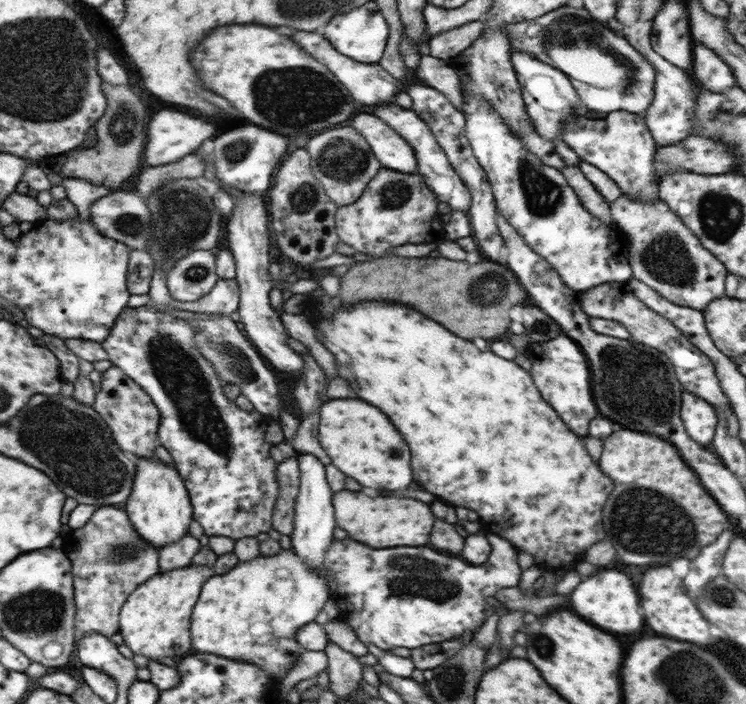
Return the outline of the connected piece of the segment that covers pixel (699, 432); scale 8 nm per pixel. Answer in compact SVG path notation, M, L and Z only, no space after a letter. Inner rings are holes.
M682 391L681 402L683 402L683 426L695 442L707 444L714 438L717 428L718 415L714 407L706 401L685 391Z

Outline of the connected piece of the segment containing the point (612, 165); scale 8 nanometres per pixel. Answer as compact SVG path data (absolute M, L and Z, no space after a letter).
M617 110L609 112L604 119L587 119L580 114L573 124L566 121L559 129L561 139L579 160L604 172L617 184L621 194L629 196L629 200L651 202L653 198L658 198L658 182L654 175L655 142L640 115Z

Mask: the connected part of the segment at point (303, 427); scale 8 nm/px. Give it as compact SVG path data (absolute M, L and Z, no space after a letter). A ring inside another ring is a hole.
M317 410L309 412L307 418L303 418L301 424L298 423L297 432L295 432L295 436L293 436L293 440L289 444L295 452L311 454L315 458L319 458L319 462L323 466L327 466L329 464L329 456L321 450L321 446L317 442L317 420L319 420Z

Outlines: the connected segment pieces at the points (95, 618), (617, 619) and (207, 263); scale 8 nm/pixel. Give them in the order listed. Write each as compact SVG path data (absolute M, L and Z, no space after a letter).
M114 505L99 507L87 526L75 530L64 540L63 550L71 559L74 572L74 600L78 606L75 618L77 651L79 641L87 634L99 633L111 637L121 630L121 606L125 604L127 596L137 590L139 584L145 584L161 570L160 552L157 552L155 546L151 546L151 542L141 538L131 522L130 514Z
M603 570L603 574L597 572L595 576L583 580L569 594L569 604L575 610L575 614L579 614L581 618L587 618L593 626L599 626L609 632L629 634L629 632L637 632L643 626L643 616L639 614L641 610L639 596L633 588L633 582L617 570Z
M197 249L167 272L166 284L172 298L179 302L191 302L205 296L217 279L214 251Z

